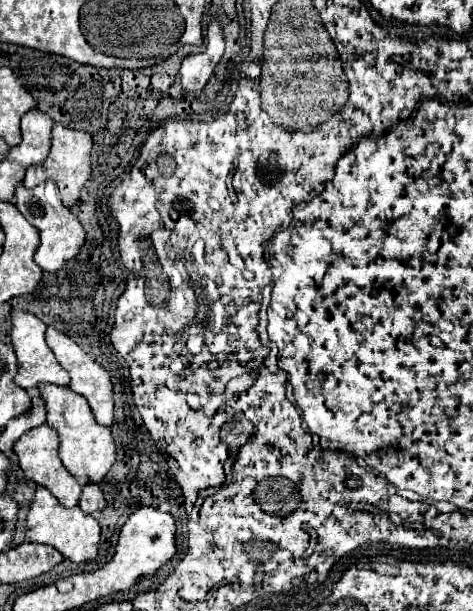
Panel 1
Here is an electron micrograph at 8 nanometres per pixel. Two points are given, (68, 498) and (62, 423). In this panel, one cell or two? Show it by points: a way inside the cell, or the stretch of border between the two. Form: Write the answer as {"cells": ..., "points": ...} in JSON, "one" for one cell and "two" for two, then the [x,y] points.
{"cells":"two","points":[[46,423],[58,433],[58,454],[62,464],[82,486]]}

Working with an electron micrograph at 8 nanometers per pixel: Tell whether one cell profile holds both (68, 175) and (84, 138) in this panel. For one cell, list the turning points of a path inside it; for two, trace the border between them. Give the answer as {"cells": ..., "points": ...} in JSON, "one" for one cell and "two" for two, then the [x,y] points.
{"cells":"one","points":[[71,157]]}

